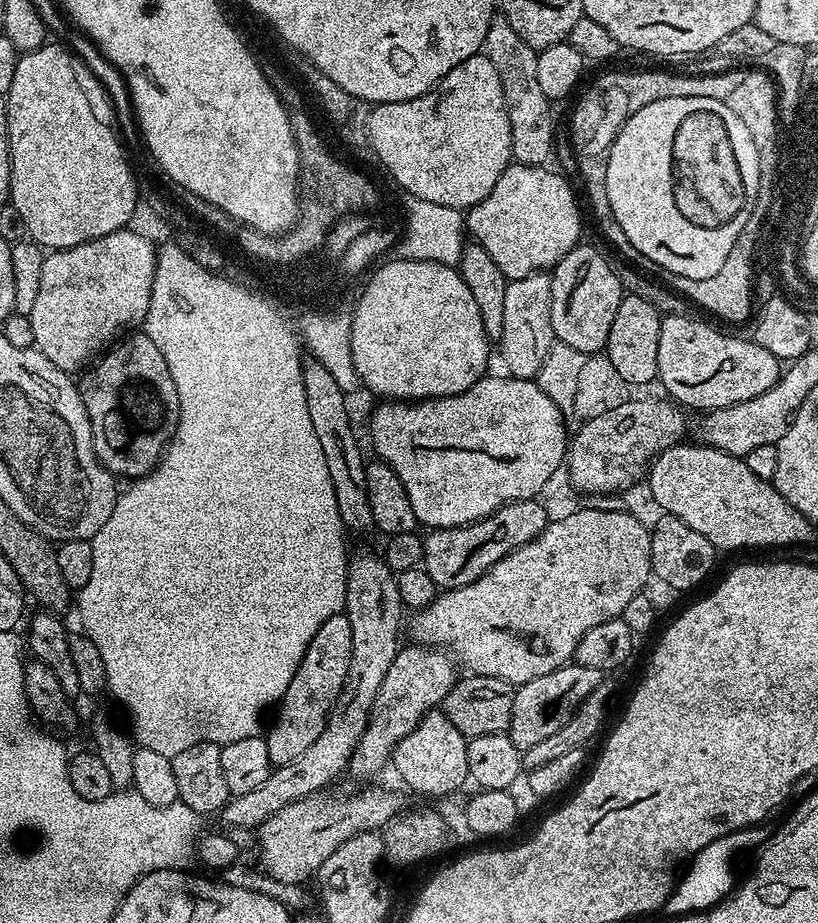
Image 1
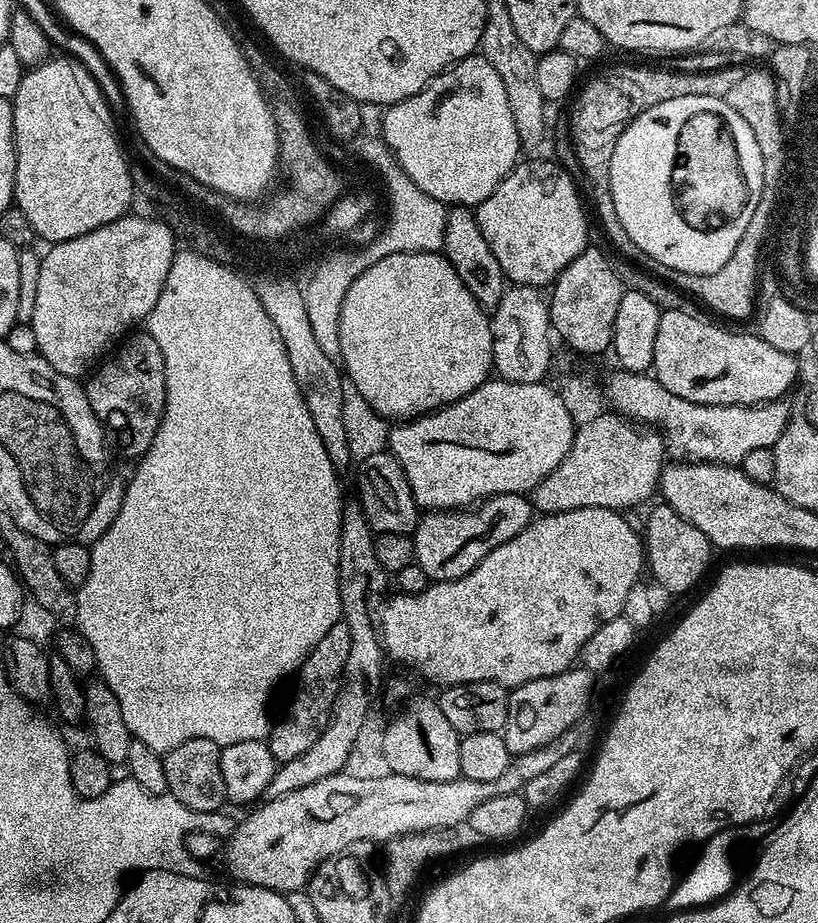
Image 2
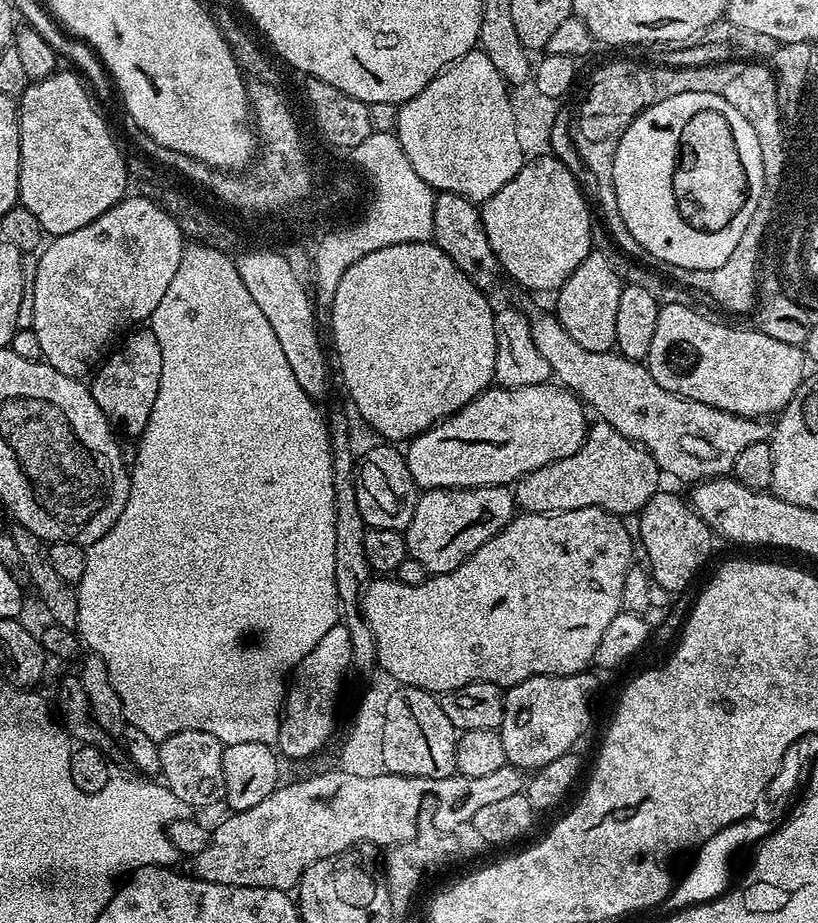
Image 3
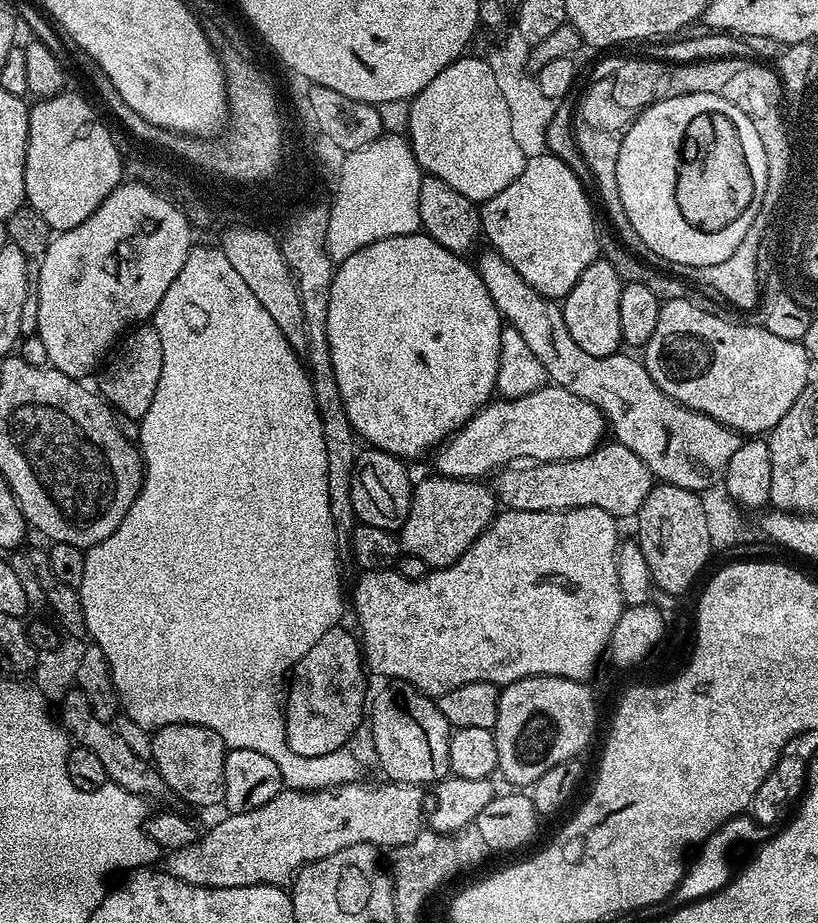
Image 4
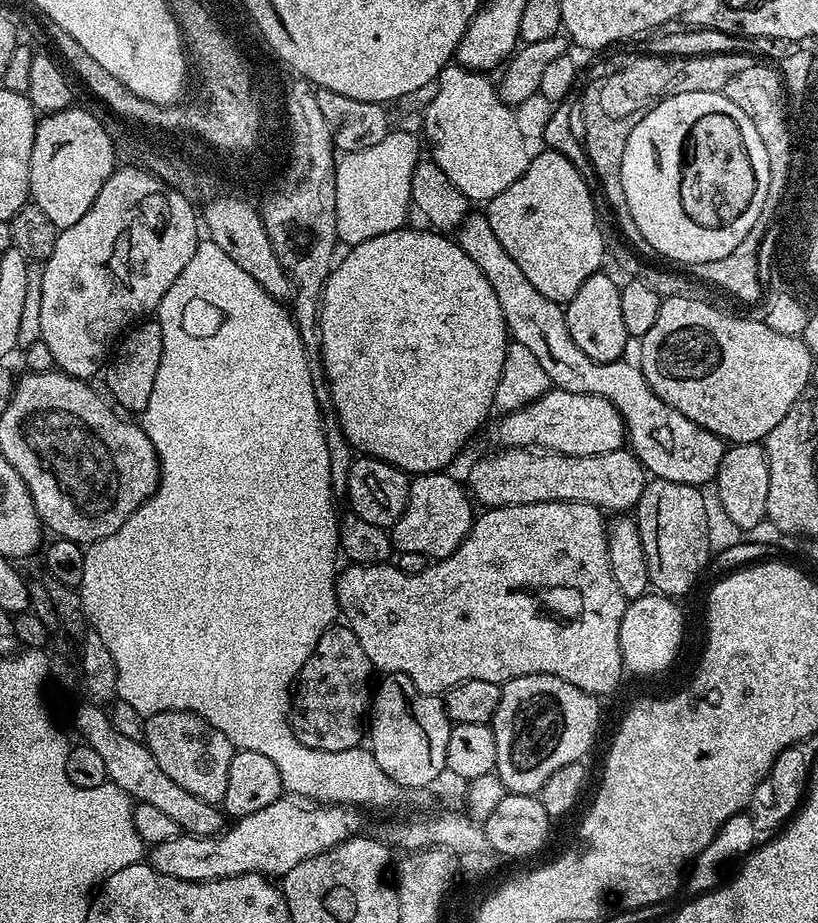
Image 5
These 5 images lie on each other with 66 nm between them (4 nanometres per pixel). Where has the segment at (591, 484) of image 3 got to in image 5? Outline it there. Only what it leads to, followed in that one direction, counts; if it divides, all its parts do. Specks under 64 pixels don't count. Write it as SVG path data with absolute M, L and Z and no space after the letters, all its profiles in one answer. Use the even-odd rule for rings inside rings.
M509 448L499 450L493 456L480 460L468 472L466 487L475 503L485 509L502 506L518 506L534 502L582 502L594 504L601 510L612 514L624 514L635 509L638 498L642 498L642 490L646 483L644 467L631 450L607 452L597 456L562 456L547 450L521 450Z

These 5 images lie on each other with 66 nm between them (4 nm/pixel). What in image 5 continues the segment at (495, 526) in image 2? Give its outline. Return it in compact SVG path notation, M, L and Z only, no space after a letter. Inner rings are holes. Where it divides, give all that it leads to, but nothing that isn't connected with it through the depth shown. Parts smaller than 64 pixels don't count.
M447 471L421 472L411 477L406 510L390 529L392 547L397 553L424 554L429 561L445 560L468 537L474 519L474 501L465 485Z

